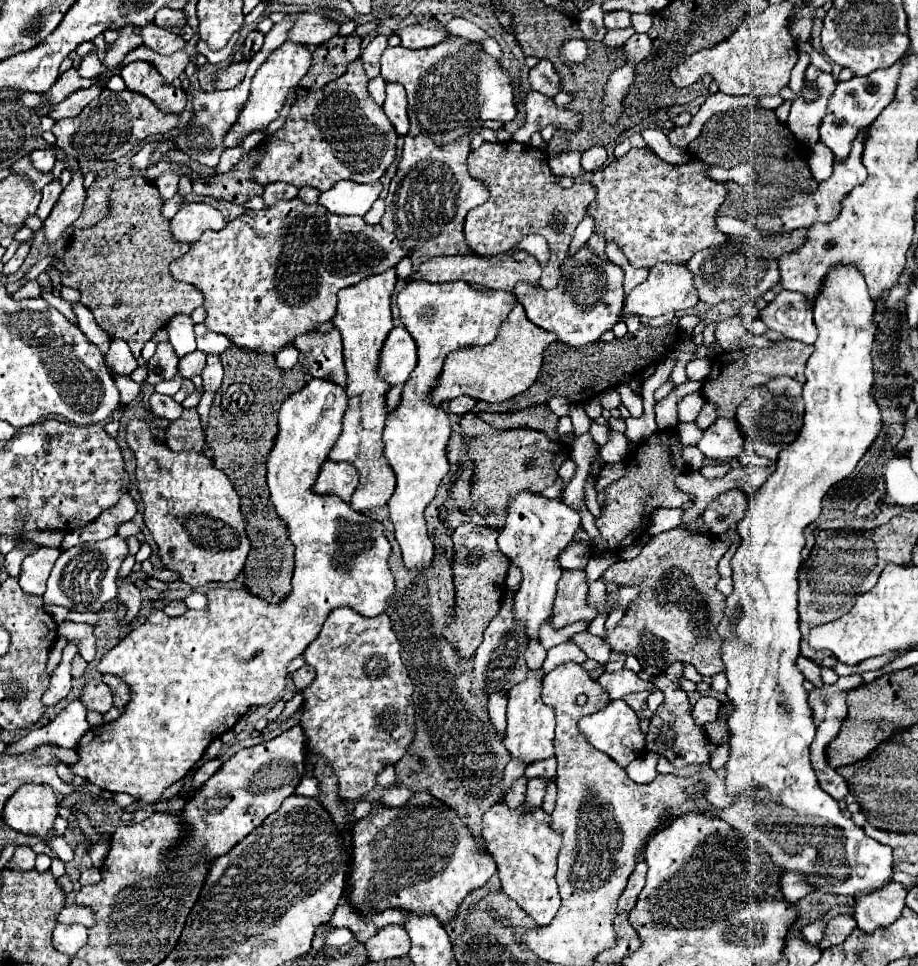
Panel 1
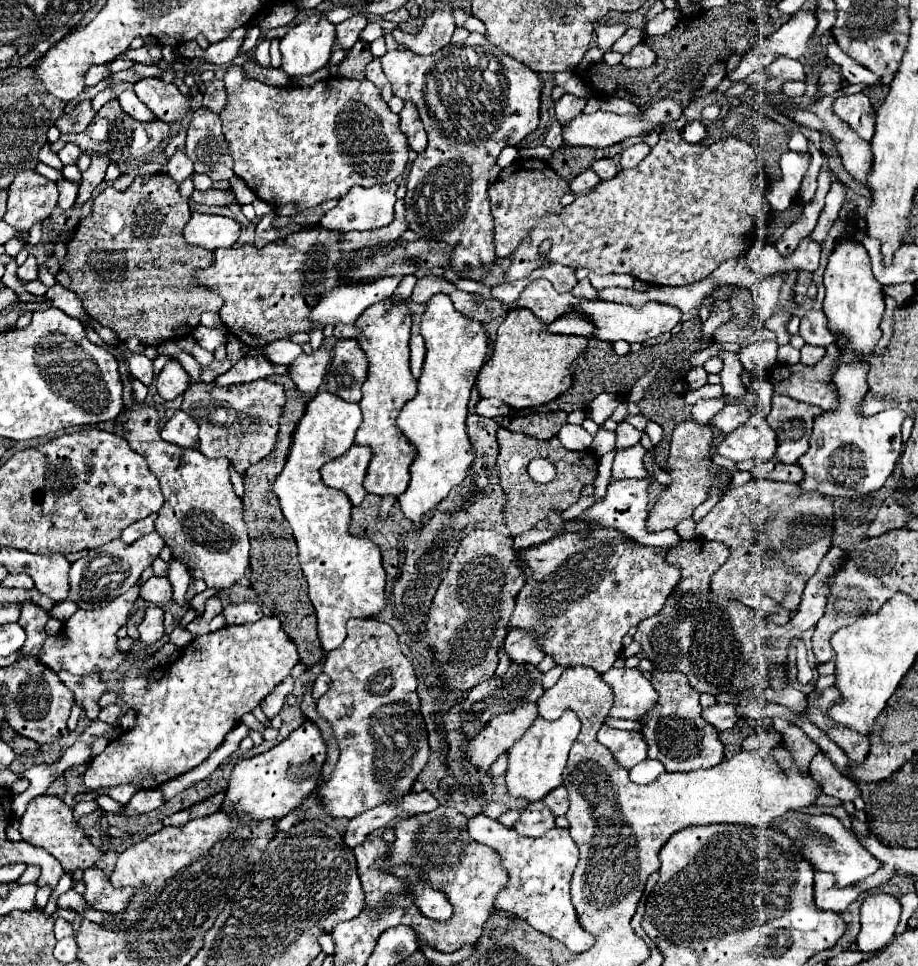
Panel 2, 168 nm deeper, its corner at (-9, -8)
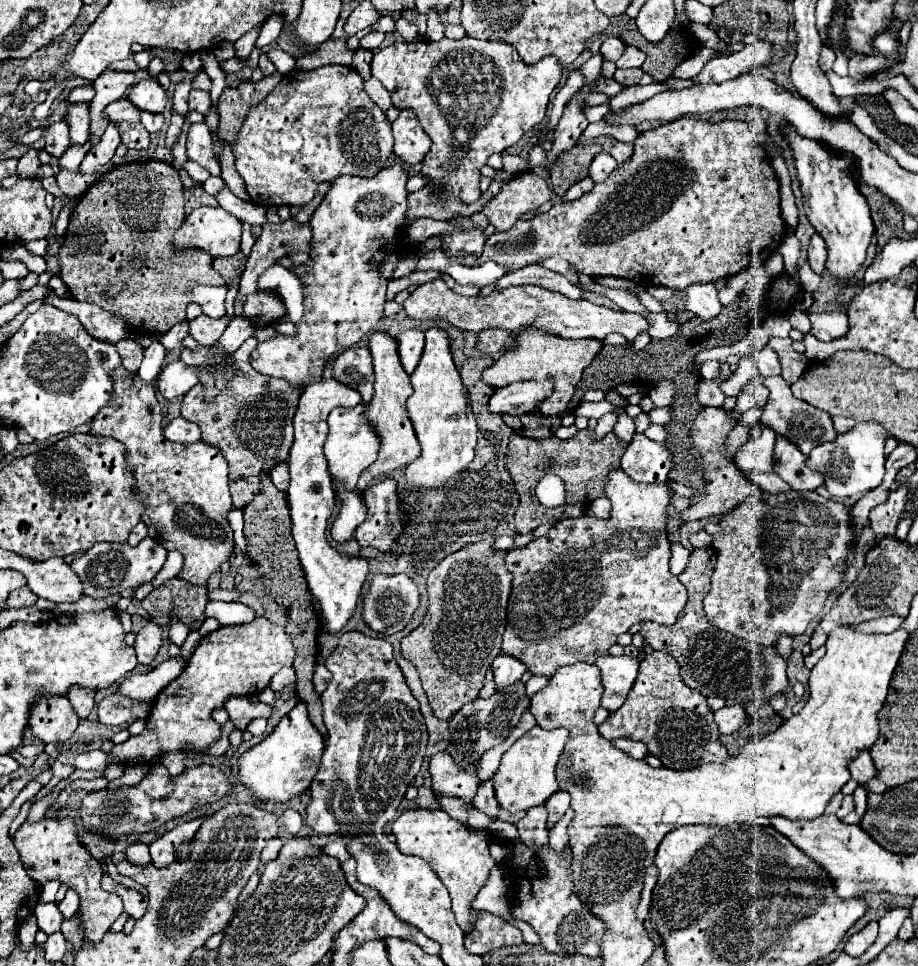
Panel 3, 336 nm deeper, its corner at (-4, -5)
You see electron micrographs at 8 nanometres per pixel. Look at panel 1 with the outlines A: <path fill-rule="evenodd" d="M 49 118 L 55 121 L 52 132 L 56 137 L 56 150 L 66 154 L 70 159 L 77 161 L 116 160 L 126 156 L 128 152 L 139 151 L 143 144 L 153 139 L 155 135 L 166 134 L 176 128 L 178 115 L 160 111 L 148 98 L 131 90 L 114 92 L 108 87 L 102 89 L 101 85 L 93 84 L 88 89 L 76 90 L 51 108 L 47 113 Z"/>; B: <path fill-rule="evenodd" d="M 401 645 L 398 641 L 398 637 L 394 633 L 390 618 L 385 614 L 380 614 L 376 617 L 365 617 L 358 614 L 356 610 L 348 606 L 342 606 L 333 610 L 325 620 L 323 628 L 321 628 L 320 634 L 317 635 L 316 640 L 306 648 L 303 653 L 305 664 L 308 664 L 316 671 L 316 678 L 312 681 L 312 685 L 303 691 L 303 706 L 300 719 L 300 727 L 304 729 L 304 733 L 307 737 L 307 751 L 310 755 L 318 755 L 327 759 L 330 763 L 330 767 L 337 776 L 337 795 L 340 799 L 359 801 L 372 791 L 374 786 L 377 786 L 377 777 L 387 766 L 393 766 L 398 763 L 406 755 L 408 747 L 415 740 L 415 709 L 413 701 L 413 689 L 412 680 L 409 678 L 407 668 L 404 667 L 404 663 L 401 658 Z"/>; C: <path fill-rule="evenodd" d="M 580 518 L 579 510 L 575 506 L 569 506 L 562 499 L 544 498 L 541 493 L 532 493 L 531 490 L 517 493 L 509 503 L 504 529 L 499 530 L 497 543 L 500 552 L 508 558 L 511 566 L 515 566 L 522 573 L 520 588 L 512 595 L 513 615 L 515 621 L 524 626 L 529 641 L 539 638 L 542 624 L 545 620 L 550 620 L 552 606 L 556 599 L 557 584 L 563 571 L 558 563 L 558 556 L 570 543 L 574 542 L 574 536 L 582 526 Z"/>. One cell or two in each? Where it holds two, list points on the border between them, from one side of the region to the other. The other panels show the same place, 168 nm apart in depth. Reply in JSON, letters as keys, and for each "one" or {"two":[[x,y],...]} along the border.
{"A":{"two":[[102,89],[77,115],[55,121]]},"B":"one","C":"one"}

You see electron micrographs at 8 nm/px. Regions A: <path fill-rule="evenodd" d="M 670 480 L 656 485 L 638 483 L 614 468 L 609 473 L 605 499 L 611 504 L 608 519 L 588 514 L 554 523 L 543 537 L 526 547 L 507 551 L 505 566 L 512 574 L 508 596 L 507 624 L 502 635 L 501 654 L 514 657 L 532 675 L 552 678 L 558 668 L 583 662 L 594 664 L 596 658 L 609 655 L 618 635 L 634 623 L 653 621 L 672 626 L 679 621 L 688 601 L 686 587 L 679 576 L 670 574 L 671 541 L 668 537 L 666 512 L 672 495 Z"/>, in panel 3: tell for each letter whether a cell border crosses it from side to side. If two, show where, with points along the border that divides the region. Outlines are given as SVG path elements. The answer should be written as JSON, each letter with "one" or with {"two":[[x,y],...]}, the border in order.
{"A":"one"}

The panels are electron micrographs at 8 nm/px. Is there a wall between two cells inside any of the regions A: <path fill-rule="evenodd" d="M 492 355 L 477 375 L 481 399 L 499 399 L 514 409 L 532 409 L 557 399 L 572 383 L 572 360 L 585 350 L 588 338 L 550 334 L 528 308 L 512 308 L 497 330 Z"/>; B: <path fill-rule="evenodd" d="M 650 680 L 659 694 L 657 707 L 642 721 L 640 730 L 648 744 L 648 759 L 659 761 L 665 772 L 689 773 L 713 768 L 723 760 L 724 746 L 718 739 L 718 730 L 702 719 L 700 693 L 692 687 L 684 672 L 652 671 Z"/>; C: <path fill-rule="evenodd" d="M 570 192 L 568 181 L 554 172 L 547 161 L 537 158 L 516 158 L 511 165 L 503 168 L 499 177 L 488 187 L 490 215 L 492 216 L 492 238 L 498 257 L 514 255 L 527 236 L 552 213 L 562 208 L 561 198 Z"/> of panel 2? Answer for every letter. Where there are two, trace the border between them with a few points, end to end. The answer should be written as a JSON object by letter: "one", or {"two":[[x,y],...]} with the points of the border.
{"A":"one","B":"one","C":"one"}

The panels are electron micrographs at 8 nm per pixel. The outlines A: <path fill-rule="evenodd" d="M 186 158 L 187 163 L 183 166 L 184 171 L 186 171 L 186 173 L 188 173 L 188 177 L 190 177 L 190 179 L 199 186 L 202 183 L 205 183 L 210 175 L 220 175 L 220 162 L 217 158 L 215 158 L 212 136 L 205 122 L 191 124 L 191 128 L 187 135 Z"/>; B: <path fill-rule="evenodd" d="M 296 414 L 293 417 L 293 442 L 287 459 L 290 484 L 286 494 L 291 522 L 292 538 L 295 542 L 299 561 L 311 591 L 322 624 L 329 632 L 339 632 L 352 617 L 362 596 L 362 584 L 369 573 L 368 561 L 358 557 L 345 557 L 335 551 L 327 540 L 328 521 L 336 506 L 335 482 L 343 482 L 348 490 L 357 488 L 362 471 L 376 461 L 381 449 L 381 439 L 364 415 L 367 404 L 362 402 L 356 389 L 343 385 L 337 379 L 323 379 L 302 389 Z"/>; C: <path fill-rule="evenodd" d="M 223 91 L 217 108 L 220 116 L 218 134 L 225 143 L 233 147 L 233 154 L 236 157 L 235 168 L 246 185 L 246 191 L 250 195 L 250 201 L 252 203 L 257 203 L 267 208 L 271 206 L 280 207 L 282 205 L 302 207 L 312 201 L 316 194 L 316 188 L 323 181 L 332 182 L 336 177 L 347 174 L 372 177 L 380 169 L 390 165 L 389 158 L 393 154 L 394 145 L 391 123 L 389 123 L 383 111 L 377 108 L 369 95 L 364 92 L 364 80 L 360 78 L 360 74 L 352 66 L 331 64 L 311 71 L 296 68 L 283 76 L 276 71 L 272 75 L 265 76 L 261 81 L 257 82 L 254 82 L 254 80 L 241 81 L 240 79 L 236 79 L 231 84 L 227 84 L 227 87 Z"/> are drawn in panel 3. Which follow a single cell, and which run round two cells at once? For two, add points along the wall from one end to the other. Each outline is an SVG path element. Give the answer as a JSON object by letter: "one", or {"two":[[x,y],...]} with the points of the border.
{"A":{"two":[[187,161],[198,162],[211,174]]},"B":{"two":[[361,402],[351,407],[336,406],[327,416],[328,432],[323,455],[334,482]]},"C":{"two":[[282,76],[263,99],[247,113],[236,134],[233,146]]}}

